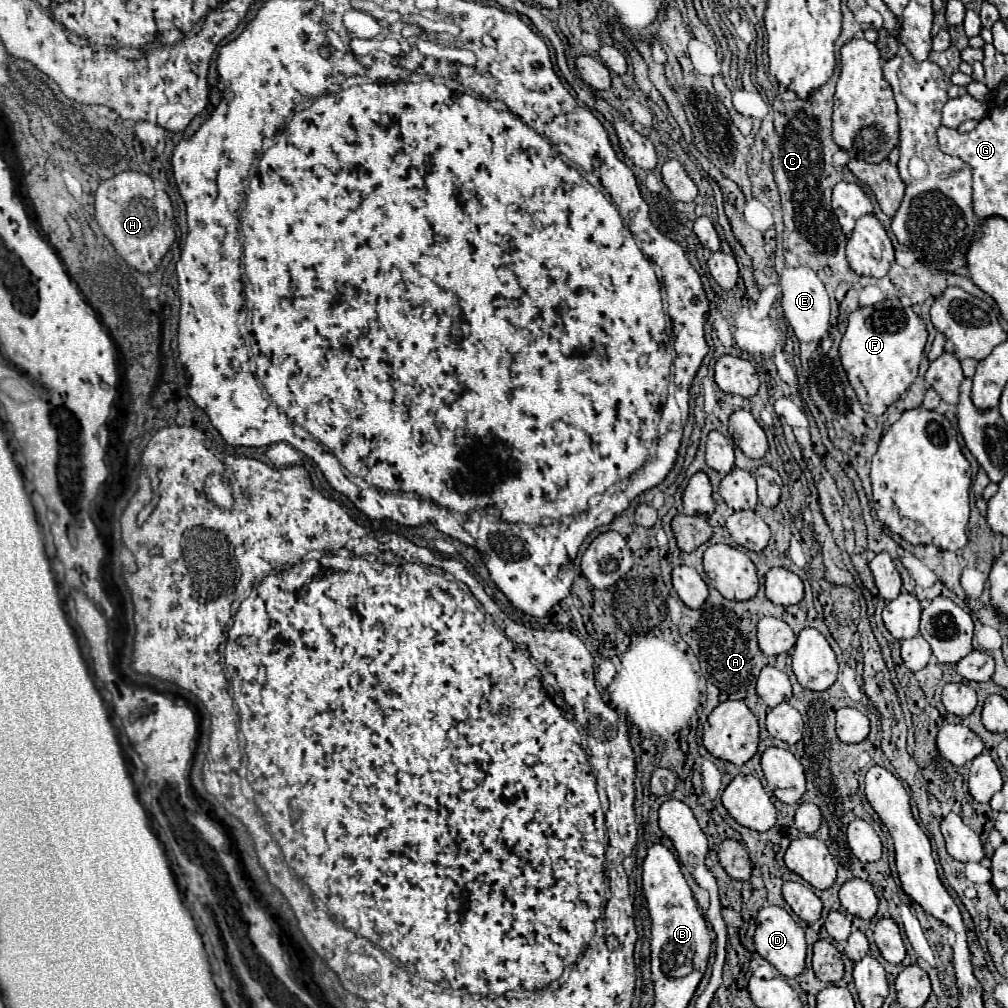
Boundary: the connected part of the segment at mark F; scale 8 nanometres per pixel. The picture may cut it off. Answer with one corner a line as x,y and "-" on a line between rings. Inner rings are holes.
878,303
872,307
862,307
850,313
848,317
848,327
846,333
842,337
840,343
840,363
846,371
846,377
850,381
850,385
854,387
862,409
872,413
872,415
882,415
894,401
898,401
908,387
914,383
916,375
918,375
918,365
924,353
924,345
926,345
926,327
922,323
922,319
912,311
912,307
902,307
900,303

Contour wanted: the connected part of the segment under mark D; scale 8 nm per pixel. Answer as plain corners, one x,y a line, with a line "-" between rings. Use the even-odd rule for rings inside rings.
768,905
758,911
756,917
756,933
754,933
754,947
756,951
772,963
780,975
784,977
798,977
804,971
804,957
806,957
806,939
802,927
786,913
786,909

